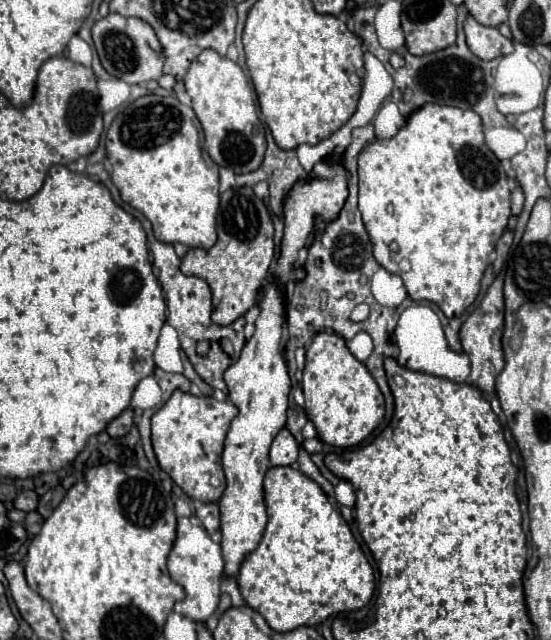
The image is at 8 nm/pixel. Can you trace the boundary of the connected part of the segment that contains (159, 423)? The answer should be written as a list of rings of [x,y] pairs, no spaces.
[[[176,390],[170,400],[152,416],[152,446],[158,464],[192,500],[218,502],[226,490],[222,470],[222,444],[238,408],[232,402],[218,402],[212,396],[192,396]]]

